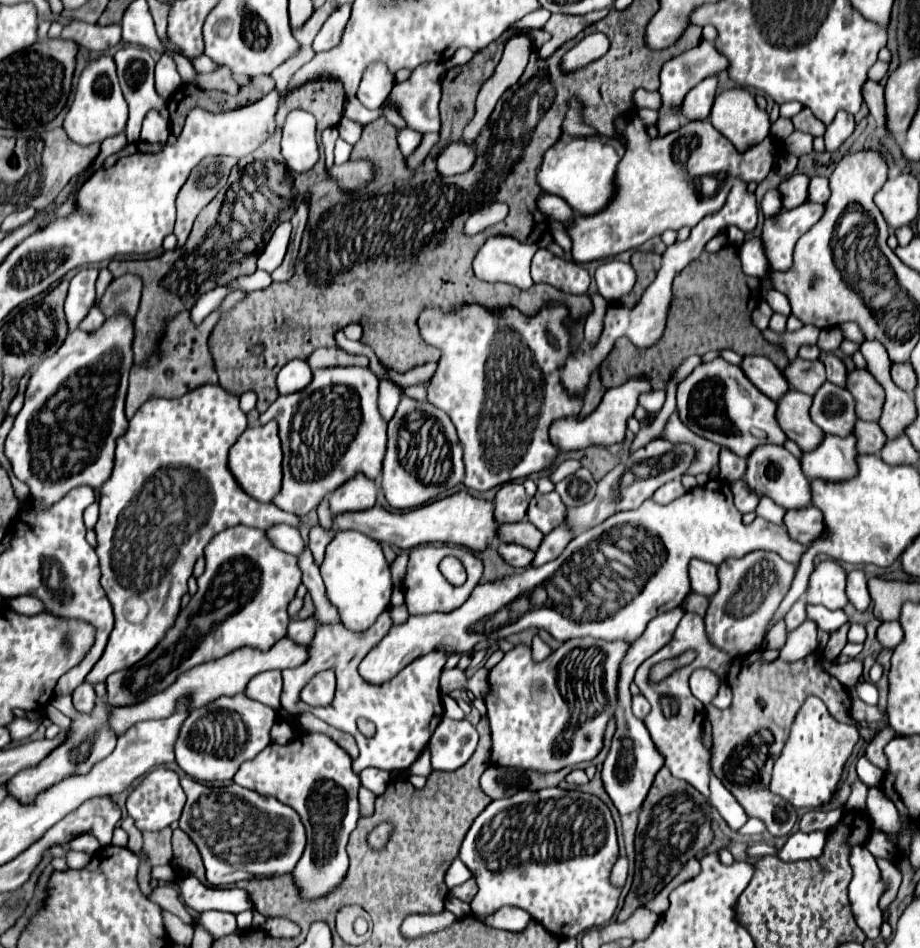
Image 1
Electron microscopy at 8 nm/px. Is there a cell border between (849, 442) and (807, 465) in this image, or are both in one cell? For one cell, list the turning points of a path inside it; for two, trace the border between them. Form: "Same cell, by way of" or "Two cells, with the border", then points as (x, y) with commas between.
Same cell, by way of (839, 441)

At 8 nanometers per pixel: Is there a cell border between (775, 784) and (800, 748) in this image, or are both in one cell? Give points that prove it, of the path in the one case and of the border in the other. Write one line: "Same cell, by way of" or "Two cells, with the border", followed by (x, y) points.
Same cell, by way of (790, 767)

